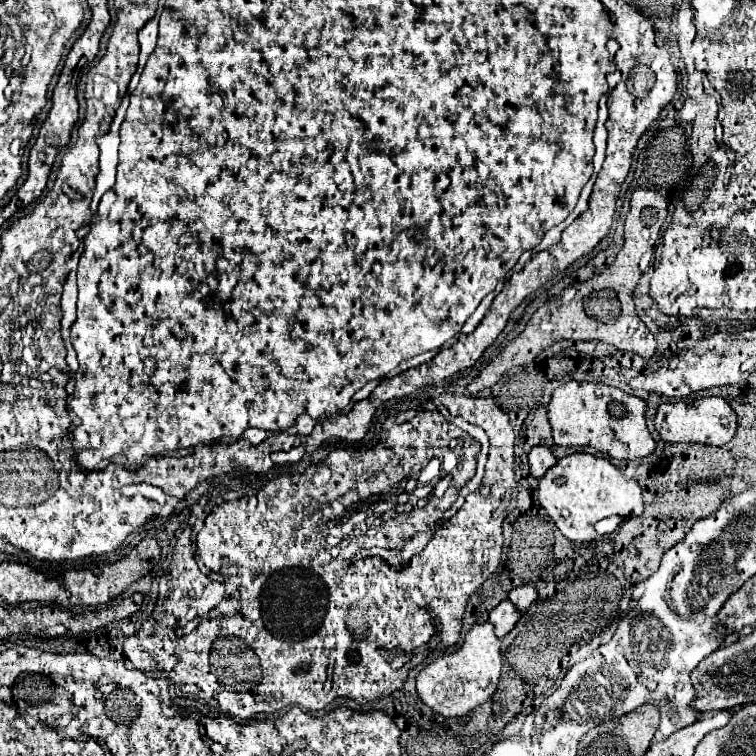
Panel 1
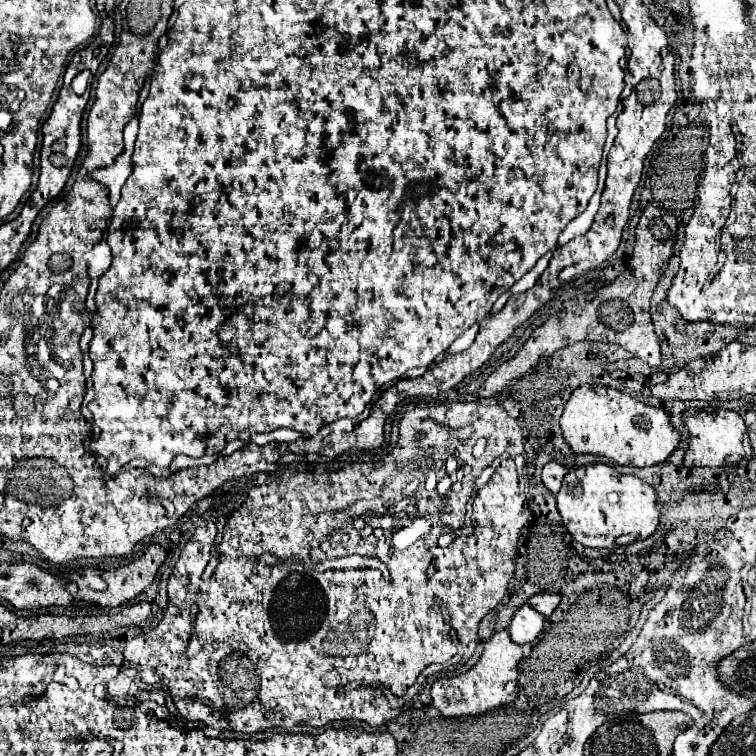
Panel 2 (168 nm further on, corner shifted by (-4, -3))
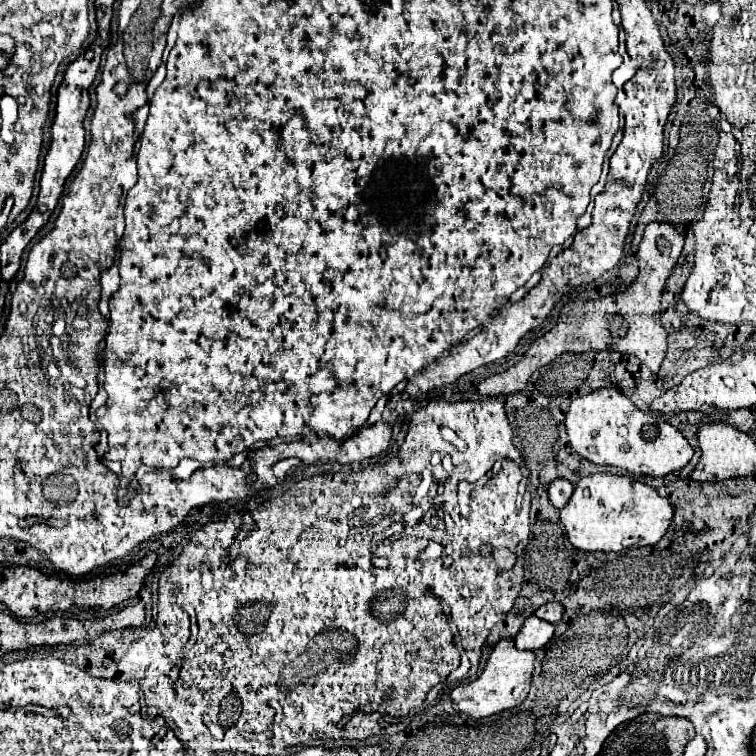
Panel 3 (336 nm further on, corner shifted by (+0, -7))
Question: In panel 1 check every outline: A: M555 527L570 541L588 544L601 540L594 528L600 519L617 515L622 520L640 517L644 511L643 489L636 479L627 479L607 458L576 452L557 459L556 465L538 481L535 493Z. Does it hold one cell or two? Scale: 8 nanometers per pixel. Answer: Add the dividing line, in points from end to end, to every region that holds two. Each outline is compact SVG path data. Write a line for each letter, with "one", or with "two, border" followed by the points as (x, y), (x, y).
A: one

